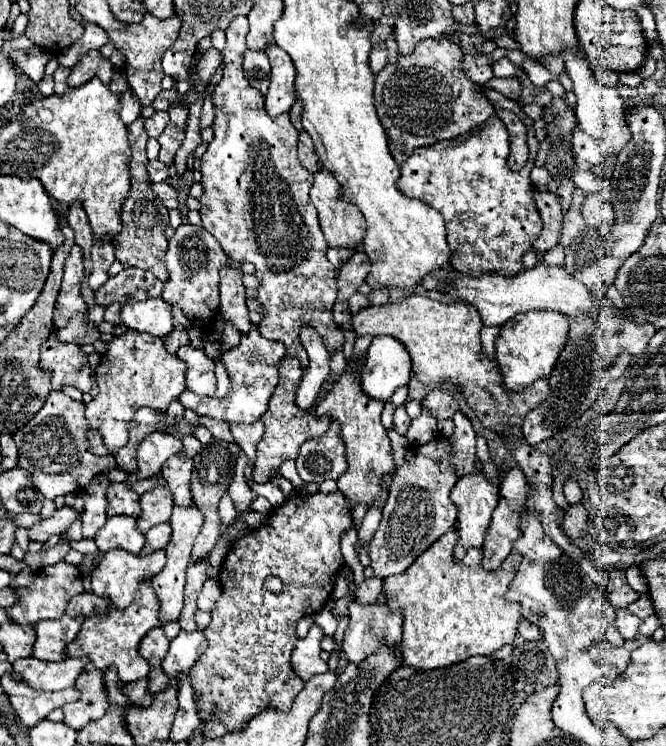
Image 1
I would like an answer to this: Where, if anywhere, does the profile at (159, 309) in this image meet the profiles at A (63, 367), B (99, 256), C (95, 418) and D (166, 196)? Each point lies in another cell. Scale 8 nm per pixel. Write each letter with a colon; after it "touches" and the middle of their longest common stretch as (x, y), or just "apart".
A: apart
B: apart
C: touches (146, 332)
D: apart

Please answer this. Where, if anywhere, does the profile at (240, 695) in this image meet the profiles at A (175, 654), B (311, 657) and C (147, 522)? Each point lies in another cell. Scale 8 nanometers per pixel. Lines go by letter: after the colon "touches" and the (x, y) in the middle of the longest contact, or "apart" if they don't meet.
A: touches (202, 653)
B: touches (292, 665)
C: apart

